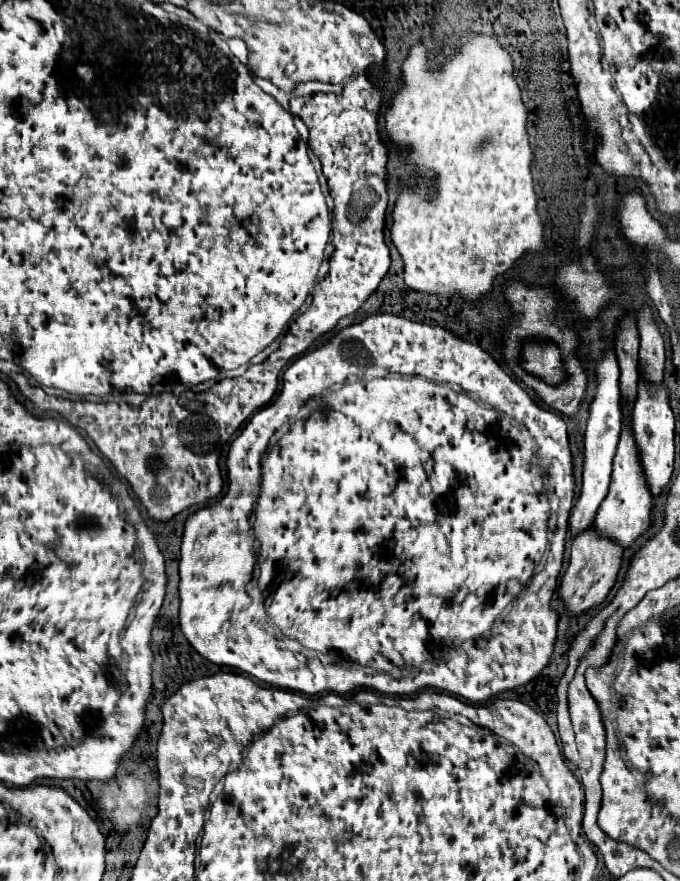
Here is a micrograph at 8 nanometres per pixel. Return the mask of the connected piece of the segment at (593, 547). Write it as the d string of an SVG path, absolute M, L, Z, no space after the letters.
M589 526L585 534L577 534L577 538L571 540L571 562L559 588L559 596L565 600L571 614L577 616L603 602L603 598L609 594L609 590L615 584L615 576L621 564L621 554L623 548L617 546L617 542L611 542L611 538L601 538L595 526Z

